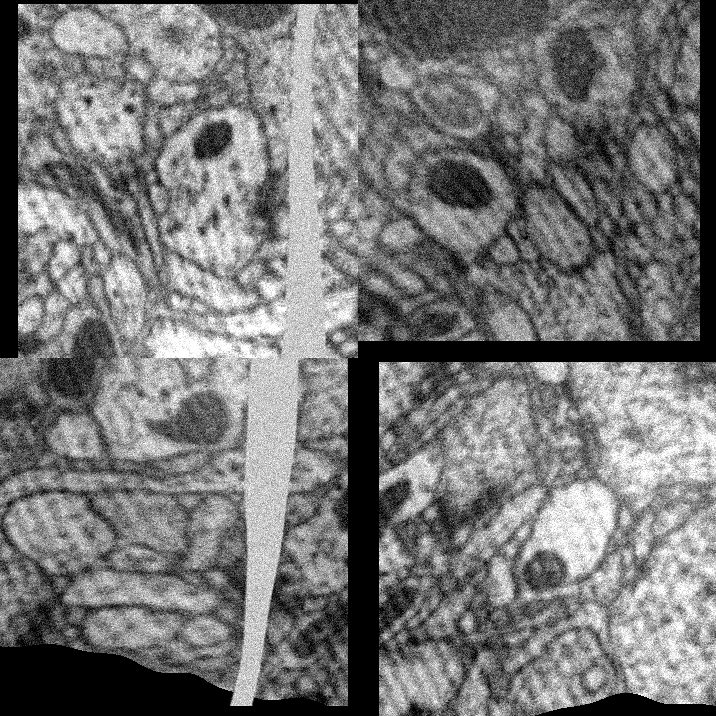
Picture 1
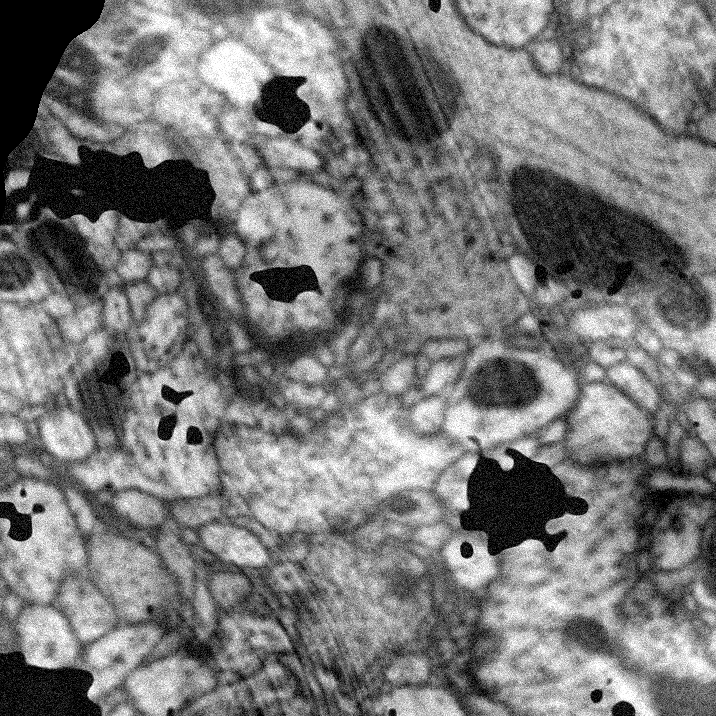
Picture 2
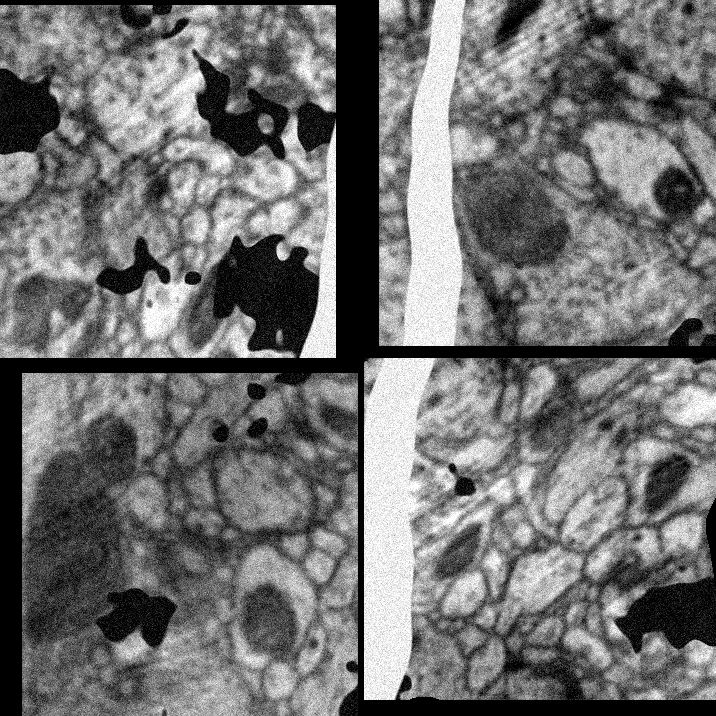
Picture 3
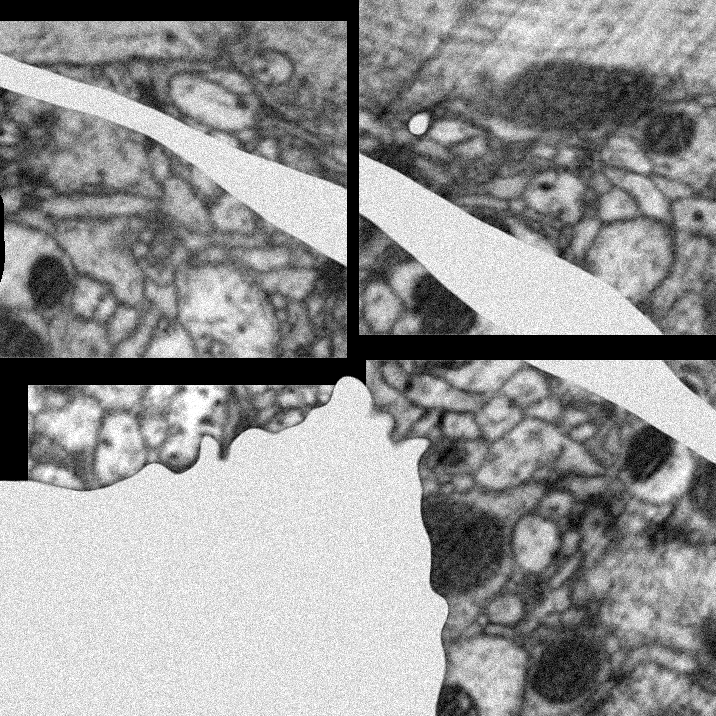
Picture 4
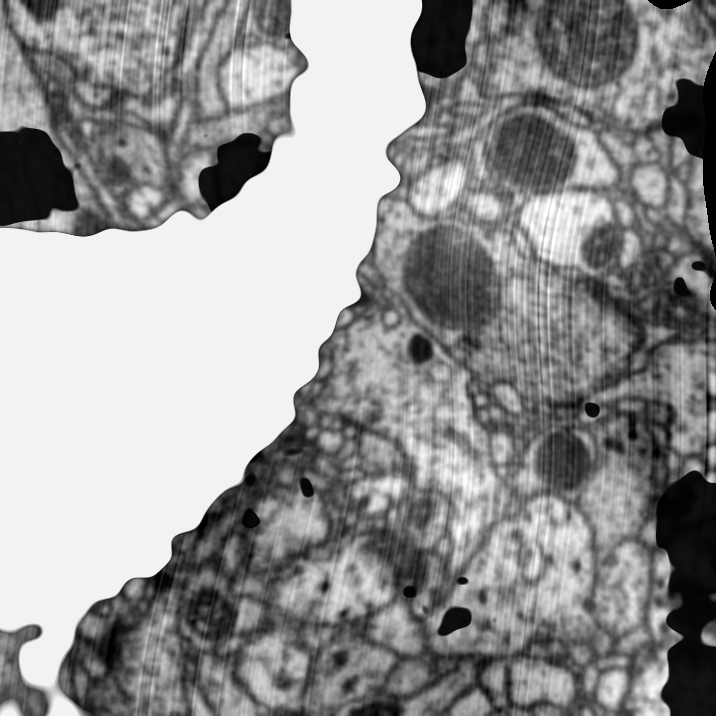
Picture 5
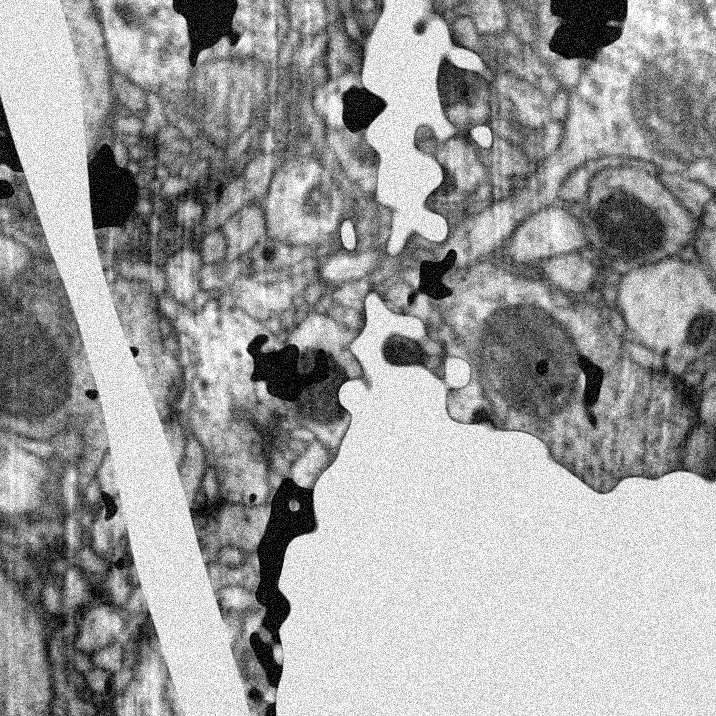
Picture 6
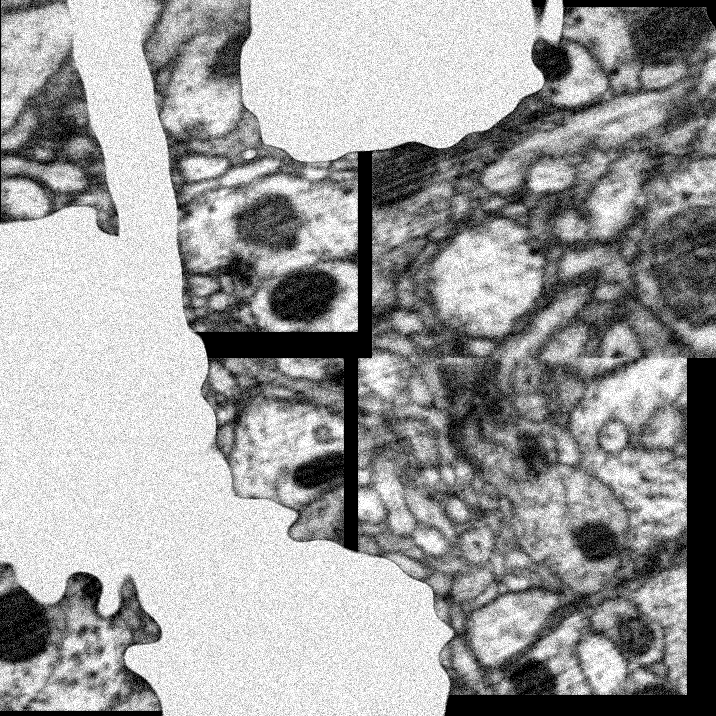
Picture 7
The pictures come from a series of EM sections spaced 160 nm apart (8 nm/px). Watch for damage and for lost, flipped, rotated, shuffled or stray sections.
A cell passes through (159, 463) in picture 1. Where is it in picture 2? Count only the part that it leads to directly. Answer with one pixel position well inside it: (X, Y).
(189, 513)

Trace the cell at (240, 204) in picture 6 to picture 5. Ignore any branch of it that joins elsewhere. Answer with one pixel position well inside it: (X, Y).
(238, 124)

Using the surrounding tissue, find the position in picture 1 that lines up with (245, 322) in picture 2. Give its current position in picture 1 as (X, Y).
(191, 277)

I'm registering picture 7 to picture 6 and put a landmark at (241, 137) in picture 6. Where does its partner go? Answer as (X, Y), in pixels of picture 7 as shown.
(530, 554)

